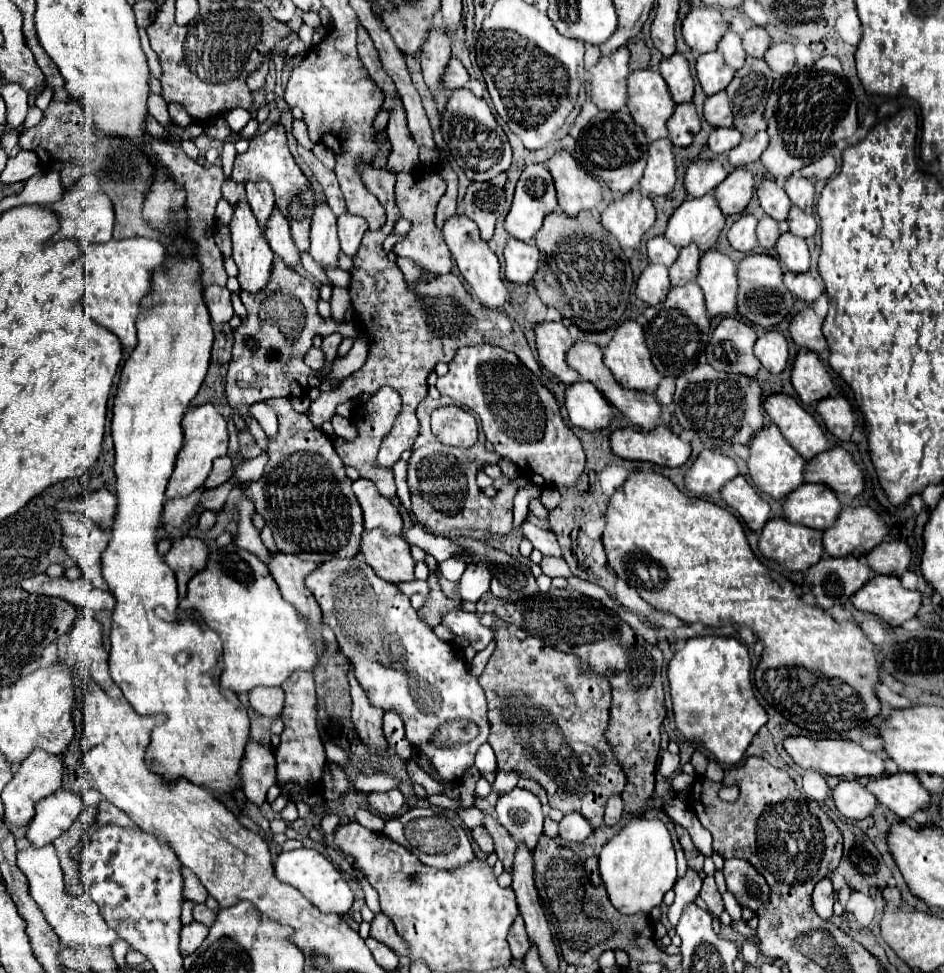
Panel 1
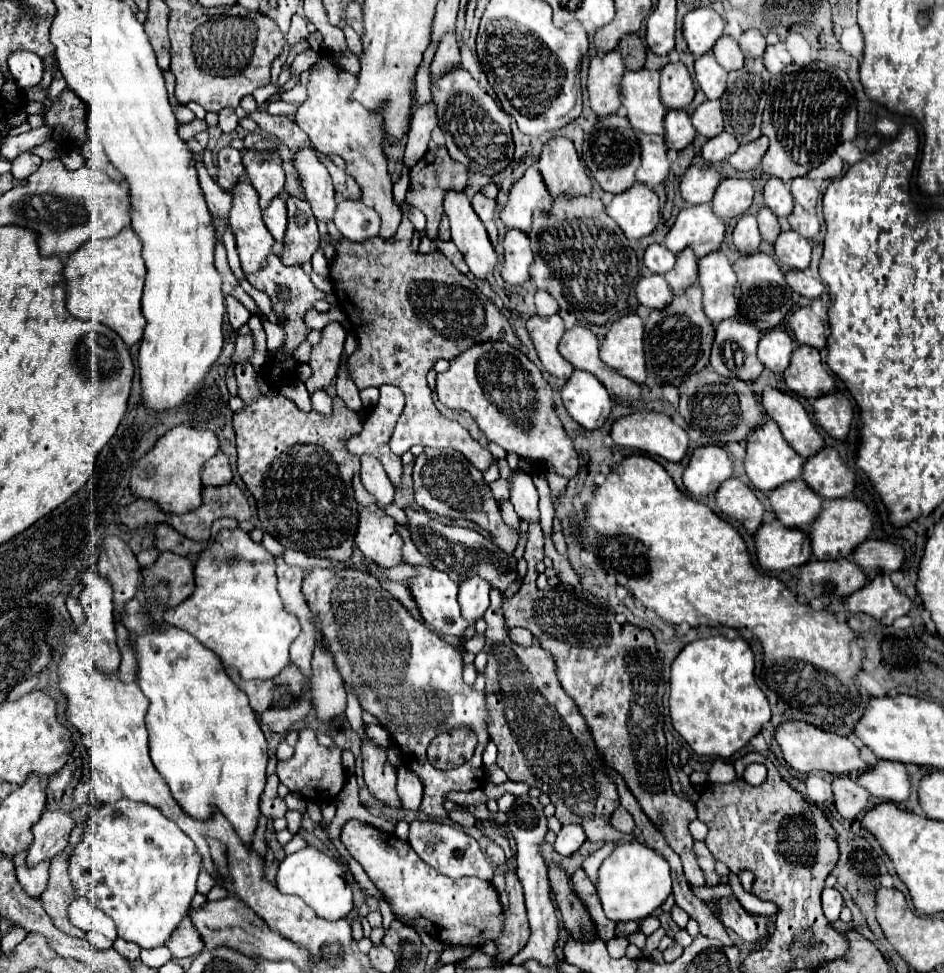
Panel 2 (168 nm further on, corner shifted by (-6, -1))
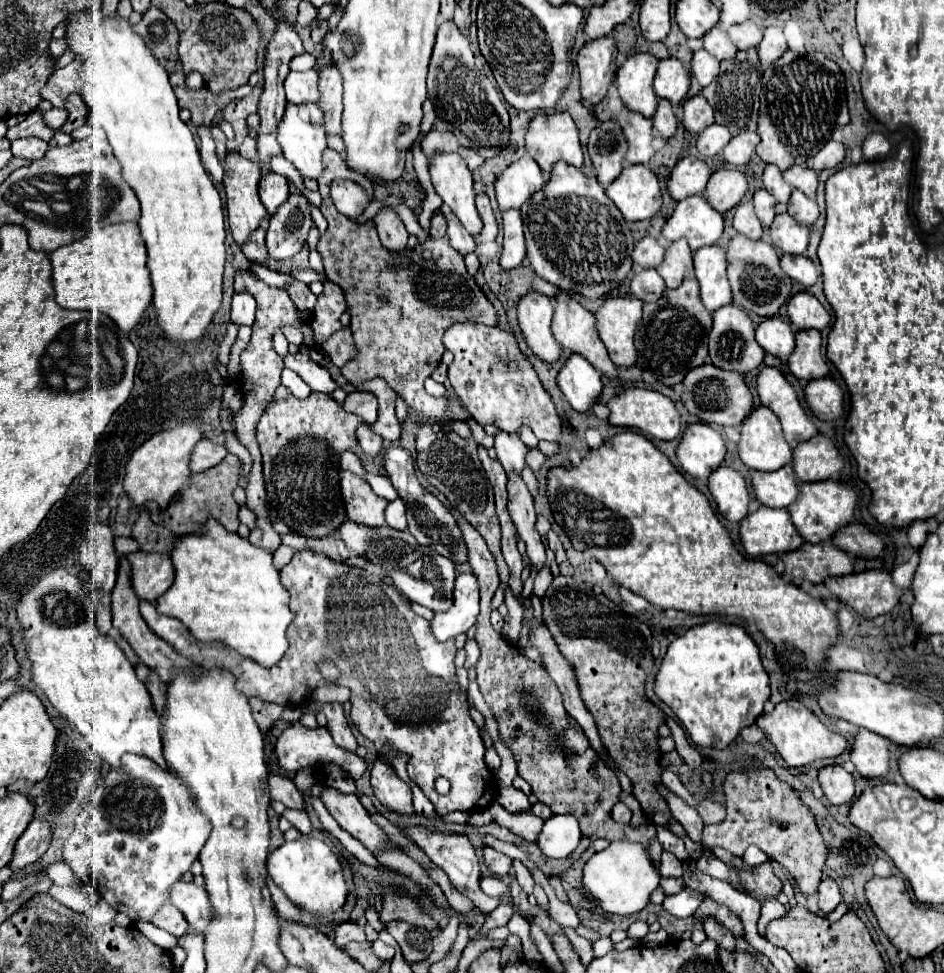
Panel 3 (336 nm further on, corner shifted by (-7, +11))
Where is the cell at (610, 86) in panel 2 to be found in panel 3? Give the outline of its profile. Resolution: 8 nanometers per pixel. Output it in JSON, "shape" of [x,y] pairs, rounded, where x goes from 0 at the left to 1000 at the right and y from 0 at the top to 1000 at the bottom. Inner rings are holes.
{"shape":[[[647,37],[622,43],[611,55],[618,103],[632,107],[643,99],[654,74],[654,47]]]}

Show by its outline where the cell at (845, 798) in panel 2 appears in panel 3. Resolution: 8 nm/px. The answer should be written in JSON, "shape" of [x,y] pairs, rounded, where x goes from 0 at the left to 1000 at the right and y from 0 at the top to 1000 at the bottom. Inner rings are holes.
{"shape":[[[874,787],[868,791],[870,810],[880,826],[899,826],[906,818],[906,802],[893,787]]]}

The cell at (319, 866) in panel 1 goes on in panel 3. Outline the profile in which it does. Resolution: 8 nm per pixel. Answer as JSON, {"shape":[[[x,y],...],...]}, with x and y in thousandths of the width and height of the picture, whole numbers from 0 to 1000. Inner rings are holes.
{"shape":[[[319,859],[313,865],[302,865],[285,878],[283,896],[313,931],[327,935],[334,943],[344,943],[357,937],[368,925],[368,909],[361,886],[342,863]]]}

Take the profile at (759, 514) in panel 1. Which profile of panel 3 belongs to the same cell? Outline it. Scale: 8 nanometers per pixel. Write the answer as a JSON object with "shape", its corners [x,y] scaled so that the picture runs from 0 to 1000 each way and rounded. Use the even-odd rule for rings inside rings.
{"shape":[[[762,479],[762,483],[757,483],[757,487],[751,491],[751,506],[760,518],[760,524],[772,536],[785,536],[793,528],[796,508],[789,491],[781,483]]]}

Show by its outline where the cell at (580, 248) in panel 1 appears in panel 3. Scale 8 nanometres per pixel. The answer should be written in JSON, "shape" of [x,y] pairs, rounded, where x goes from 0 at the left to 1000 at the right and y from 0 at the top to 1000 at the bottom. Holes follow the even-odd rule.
{"shape":[[[590,166],[584,177],[582,187],[575,195],[567,197],[558,210],[552,212],[554,230],[556,230],[556,249],[558,249],[558,265],[565,277],[579,290],[588,292],[596,300],[611,300],[622,308],[632,308],[643,304],[649,296],[654,296],[662,284],[666,282],[671,267],[668,259],[673,255],[671,240],[654,216],[654,212],[643,203],[639,191],[630,181],[618,179],[618,175],[609,175],[609,171],[601,171],[599,166]]]}

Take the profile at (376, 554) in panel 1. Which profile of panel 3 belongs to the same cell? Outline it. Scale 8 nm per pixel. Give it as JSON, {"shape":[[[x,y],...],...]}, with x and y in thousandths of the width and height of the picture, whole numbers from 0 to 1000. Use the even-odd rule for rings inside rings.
{"shape":[[[361,485],[361,504],[372,536],[385,541],[408,541],[410,514],[399,510],[393,499],[372,485]]]}

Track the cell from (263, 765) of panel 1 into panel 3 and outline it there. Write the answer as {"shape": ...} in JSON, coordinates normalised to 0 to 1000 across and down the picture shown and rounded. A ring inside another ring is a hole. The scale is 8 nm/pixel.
{"shape":[[[285,795],[285,812],[289,824],[300,824],[304,830],[323,830],[323,822],[313,810],[310,802],[300,795]]]}

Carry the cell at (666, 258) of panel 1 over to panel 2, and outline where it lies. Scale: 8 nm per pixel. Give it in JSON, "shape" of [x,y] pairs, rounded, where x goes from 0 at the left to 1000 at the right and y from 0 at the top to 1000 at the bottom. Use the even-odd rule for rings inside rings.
{"shape":[[[689,251],[682,259],[682,271],[691,282],[706,282],[716,269],[716,261],[712,261],[703,251]]]}

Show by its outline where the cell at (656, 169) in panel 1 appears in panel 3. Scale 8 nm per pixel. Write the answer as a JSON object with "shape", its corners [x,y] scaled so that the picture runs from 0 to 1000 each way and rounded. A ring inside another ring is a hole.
{"shape":[[[660,111],[660,115],[651,123],[660,129],[660,138],[664,138],[664,146],[666,146],[662,171],[688,169],[688,164],[694,160],[694,154],[690,150],[692,125],[664,111]]]}

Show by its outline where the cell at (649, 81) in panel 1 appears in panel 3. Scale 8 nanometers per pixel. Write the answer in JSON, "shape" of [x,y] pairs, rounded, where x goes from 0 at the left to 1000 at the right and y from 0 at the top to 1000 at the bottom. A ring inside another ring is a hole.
{"shape":[[[671,55],[654,72],[654,92],[660,107],[668,115],[690,121],[696,113],[696,97],[692,95],[692,80],[696,74],[696,60],[692,55]]]}

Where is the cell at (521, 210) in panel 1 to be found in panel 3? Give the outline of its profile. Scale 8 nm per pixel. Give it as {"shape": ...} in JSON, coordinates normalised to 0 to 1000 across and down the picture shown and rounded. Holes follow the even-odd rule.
{"shape":[[[556,158],[552,164],[543,166],[524,187],[524,197],[526,197],[526,208],[529,216],[541,216],[541,214],[552,214],[558,203],[563,203],[569,195],[577,191],[577,181],[571,175],[569,166]]]}

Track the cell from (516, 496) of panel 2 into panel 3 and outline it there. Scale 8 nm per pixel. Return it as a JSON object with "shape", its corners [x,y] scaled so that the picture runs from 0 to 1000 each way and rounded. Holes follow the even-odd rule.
{"shape":[[[531,444],[524,448],[524,462],[526,462],[526,473],[533,477],[537,487],[548,487],[552,489],[554,481],[558,479],[558,465],[560,460],[552,454],[548,446],[537,446]]]}

